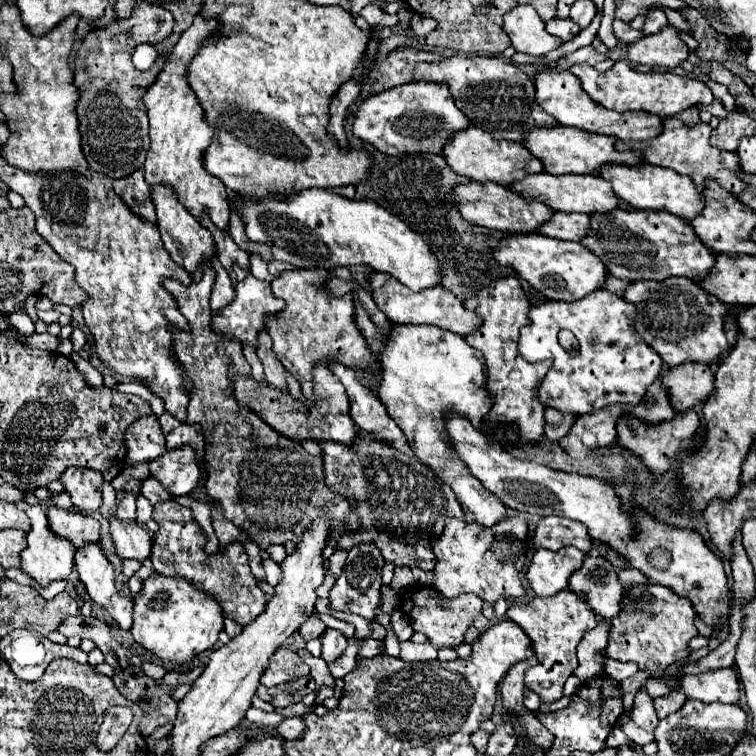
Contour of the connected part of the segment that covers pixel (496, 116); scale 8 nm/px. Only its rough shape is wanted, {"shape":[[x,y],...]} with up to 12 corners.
{"shape":[[498,57],[418,63],[470,123],[522,141],[558,125],[520,67]]}

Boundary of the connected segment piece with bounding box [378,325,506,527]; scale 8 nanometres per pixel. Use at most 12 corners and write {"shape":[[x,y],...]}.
{"shape":[[392,325],[378,397],[414,455],[476,523],[506,506],[450,447],[444,411],[490,409],[480,351],[440,327]]}

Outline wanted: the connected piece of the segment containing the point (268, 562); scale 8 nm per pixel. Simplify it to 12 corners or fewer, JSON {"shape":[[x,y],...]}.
{"shape":[[264,559],[266,581],[272,587],[282,579],[280,567],[272,559]]}

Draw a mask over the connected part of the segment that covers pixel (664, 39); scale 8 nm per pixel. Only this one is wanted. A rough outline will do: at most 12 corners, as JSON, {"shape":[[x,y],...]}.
{"shape":[[666,25],[628,45],[632,65],[678,67],[690,49]]}

